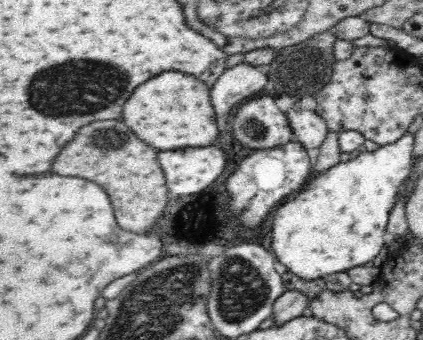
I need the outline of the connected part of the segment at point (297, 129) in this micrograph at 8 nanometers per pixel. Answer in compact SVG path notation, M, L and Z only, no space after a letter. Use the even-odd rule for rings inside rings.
M294 103L286 114L293 131L293 140L298 140L307 150L321 146L330 130L315 110L303 109Z

